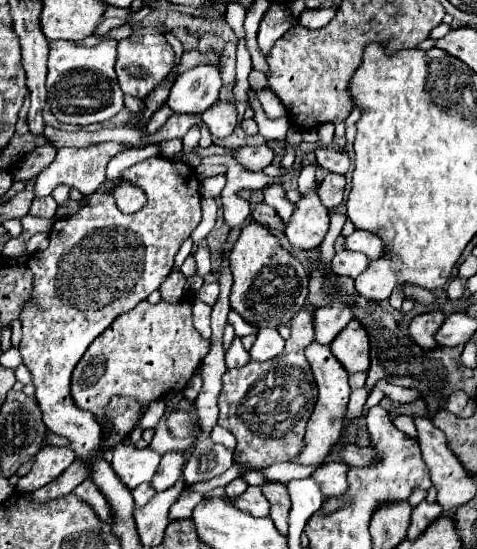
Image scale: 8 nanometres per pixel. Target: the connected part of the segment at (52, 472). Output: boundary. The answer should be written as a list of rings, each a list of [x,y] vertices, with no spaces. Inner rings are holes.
[[[44,445],[36,455],[36,463],[30,469],[30,473],[20,477],[16,491],[30,493],[34,489],[40,489],[50,481],[54,481],[58,475],[62,475],[72,463],[74,463],[74,451],[70,451],[70,447]]]

